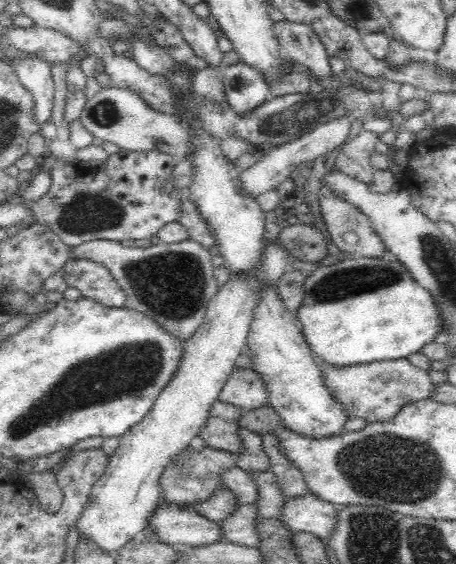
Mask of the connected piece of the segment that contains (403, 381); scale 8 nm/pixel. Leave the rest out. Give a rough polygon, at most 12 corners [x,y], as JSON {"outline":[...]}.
{"outline":[[406,357],[344,368],[326,385],[352,419],[390,420],[428,399],[432,381]]}

